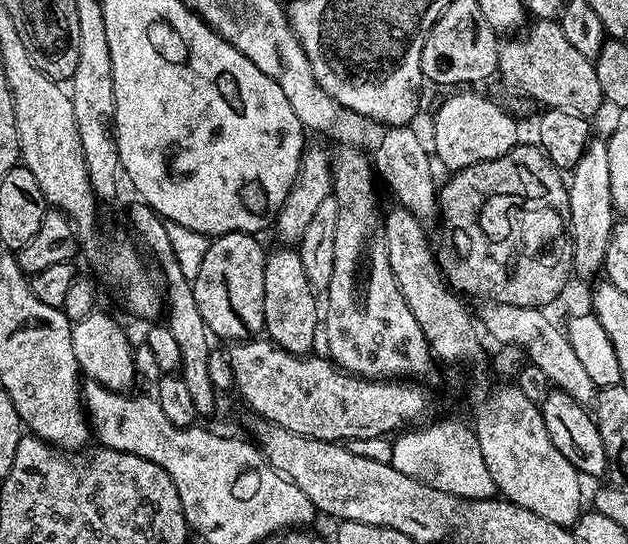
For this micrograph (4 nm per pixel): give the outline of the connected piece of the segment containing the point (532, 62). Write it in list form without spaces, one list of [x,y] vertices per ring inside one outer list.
[[[533,19],[531,23],[519,34],[505,39],[508,41],[500,44],[499,79],[504,79],[514,91],[521,92],[522,95],[529,96],[532,100],[537,100],[544,108],[557,108],[566,110],[566,114],[578,114],[585,118],[592,118],[592,115],[599,110],[600,104],[605,103],[602,86],[598,86],[595,63],[576,47],[570,46],[556,20]]]

